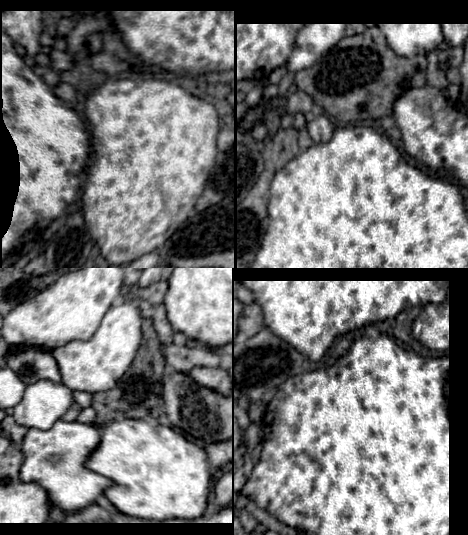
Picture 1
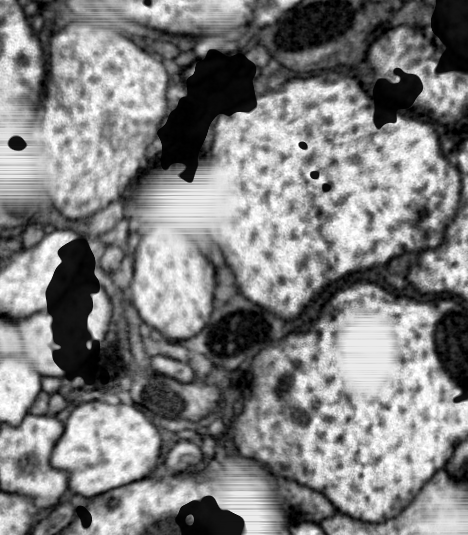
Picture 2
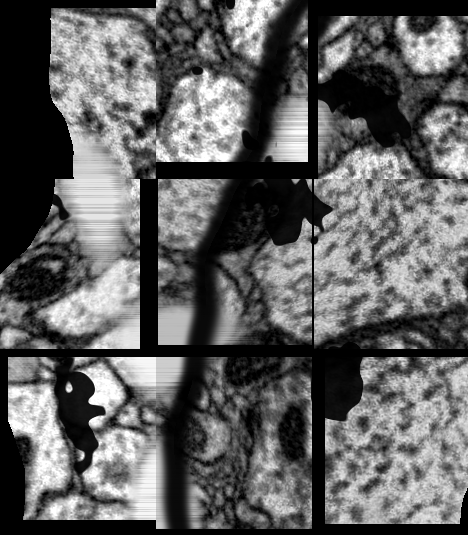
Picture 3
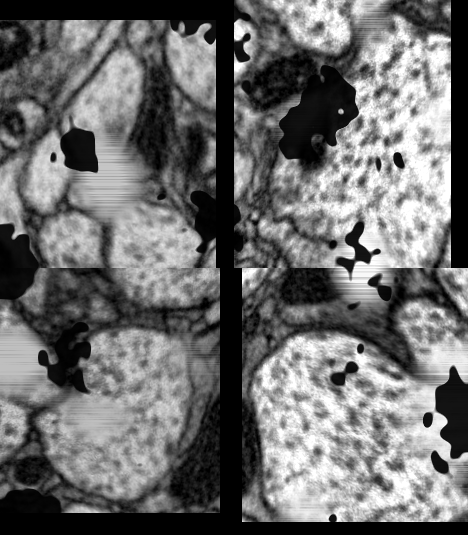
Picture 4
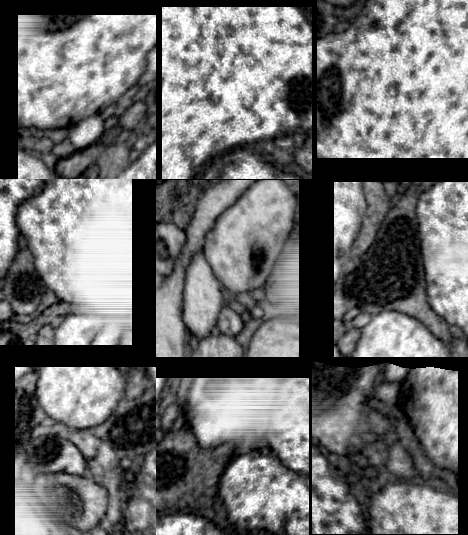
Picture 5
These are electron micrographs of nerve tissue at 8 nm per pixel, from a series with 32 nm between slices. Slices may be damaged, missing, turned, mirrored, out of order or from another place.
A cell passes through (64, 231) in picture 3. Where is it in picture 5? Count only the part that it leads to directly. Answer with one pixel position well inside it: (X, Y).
(2, 313)

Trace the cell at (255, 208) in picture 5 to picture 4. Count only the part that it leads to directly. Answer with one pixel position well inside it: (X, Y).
(97, 123)

